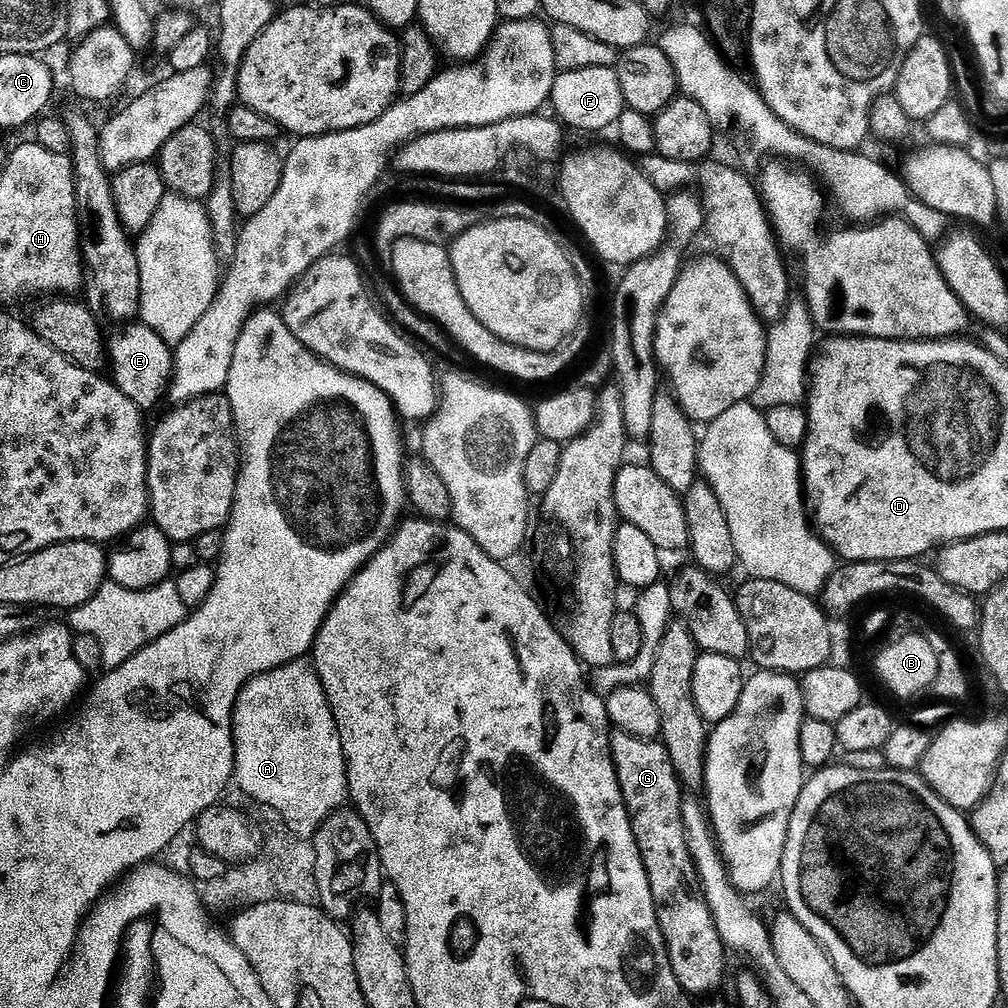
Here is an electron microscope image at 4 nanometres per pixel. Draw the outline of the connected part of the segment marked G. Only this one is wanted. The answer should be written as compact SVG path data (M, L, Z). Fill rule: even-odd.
M616 730L611 733L610 747L612 765L616 767L616 777L624 795L624 804L628 807L632 833L648 875L658 926L672 963L672 969L689 997L697 998L696 996L702 995L707 988L716 987L723 978L726 949L718 934L718 926L710 914L710 906L704 901L704 893L700 890L700 879L696 873L696 863L686 842L686 830L682 822L685 789L682 787L680 775L674 768L674 762L666 746L659 739L643 740L638 736L631 736Z

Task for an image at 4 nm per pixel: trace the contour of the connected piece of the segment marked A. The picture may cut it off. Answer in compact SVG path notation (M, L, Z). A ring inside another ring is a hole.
M308 658L278 666L261 676L255 676L240 691L236 709L232 712L232 741L236 743L235 783L250 798L278 812L296 836L315 837L323 824L337 815L349 799L348 764L338 734L336 719L328 704L322 682Z

